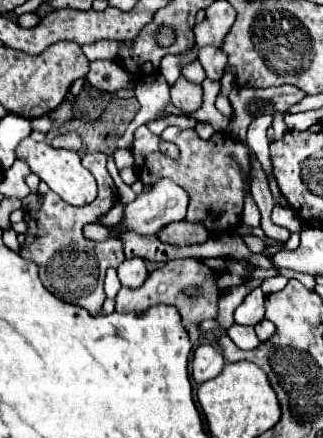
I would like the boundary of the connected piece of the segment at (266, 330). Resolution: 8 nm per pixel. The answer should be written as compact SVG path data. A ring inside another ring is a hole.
M264 319L264 321L260 321L258 325L254 325L254 329L256 329L258 339L260 339L260 341L266 341L266 339L270 339L270 335L274 333L274 323L268 321L268 319Z

